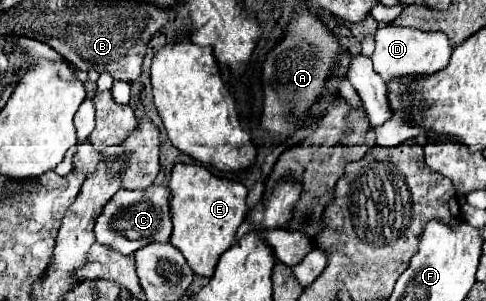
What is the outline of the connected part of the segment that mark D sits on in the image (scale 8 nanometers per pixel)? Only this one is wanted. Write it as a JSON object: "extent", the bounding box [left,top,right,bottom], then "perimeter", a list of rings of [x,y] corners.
{"extent":[372,24,452,82],"perimeter":[[[380,24],[376,30],[376,50],[372,56],[376,72],[388,82],[390,78],[406,76],[406,74],[432,74],[440,68],[448,66],[452,44],[444,32],[424,32],[410,26],[396,26],[396,24]]]}

